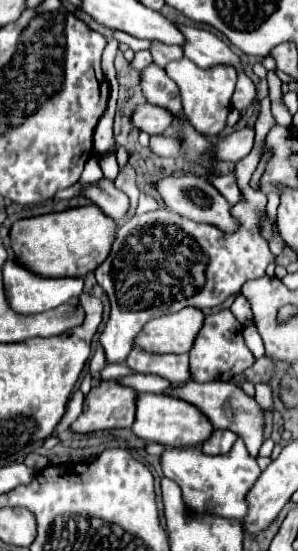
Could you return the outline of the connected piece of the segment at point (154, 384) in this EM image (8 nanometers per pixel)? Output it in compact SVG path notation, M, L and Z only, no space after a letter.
M128 374L118 378L116 382L122 382L124 386L136 392L154 392L154 394L162 394L170 386L170 382L166 382L164 378L160 380L158 376L144 376L144 374Z

